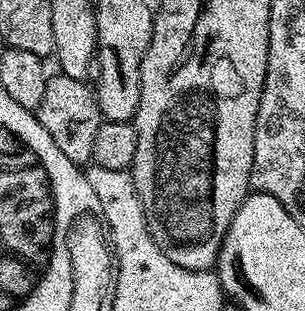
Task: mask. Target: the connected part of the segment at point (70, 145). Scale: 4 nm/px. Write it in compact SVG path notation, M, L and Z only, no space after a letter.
M63 74L49 75L46 95L34 111L46 134L54 138L58 150L62 150L66 158L81 166L93 163L94 142L98 138L102 115L95 91L85 81L75 80Z

